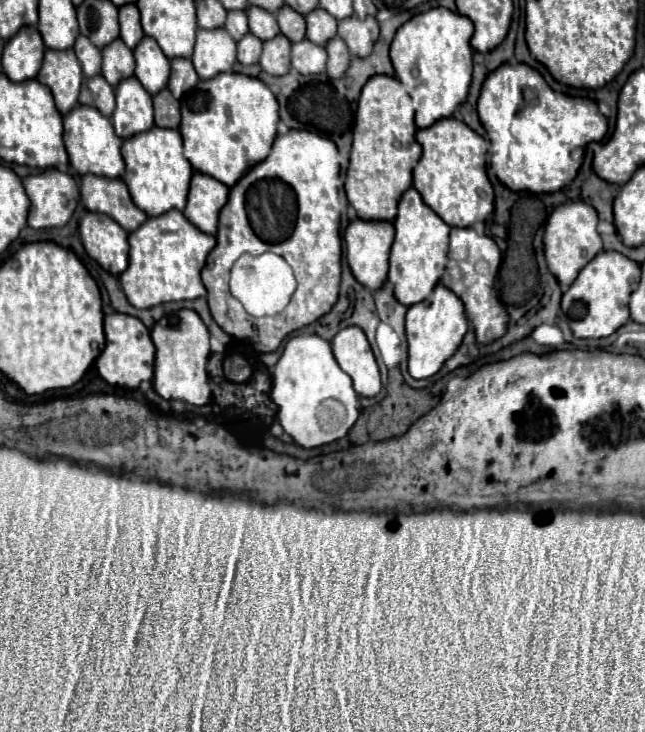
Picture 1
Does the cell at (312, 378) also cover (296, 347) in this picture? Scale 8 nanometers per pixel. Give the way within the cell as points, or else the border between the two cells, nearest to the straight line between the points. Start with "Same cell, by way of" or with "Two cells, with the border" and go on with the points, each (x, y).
Same cell, by way of (306, 358)

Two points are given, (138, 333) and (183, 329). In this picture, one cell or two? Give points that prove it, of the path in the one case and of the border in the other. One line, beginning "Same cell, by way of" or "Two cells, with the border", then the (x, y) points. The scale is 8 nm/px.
Two cells, with the border (150, 330), (151, 339), (153, 340), (156, 349), (154, 362), (154, 377), (152, 378), (152, 380)

